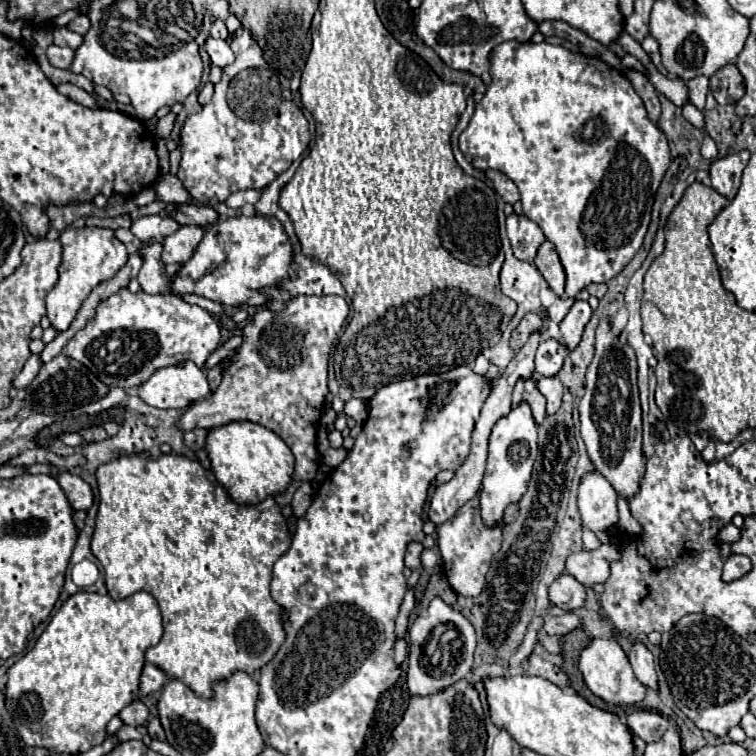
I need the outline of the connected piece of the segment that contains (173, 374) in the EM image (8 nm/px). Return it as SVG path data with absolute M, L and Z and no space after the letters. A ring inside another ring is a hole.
M183 363L183 367L163 367L139 387L139 395L145 403L159 409L185 409L195 401L203 401L211 395L207 377L195 363Z

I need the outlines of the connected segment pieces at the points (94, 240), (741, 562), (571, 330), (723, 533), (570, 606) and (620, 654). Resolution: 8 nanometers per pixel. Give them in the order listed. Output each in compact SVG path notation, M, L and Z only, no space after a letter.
M67 227L59 233L59 243L63 247L59 279L47 293L45 307L51 325L57 331L65 331L73 323L81 303L87 299L93 287L97 287L103 279L109 279L119 267L123 267L123 263L127 261L127 247L115 237L111 229L101 227Z
M731 555L725 561L725 567L723 567L723 579L725 581L735 581L735 579L741 579L743 575L747 575L749 571L751 571L749 557L745 557L745 555Z
M575 301L575 305L567 313L567 317L561 321L561 325L559 325L561 327L561 343L569 351L577 349L577 345L581 341L581 335L583 335L583 329L591 319L591 313L593 311L591 311L587 301Z
M729 523L729 525L725 525L721 531L719 531L719 541L721 543L735 543L737 539L739 539L739 529L733 525L733 523Z
M559 575L549 587L549 601L563 611L575 611L583 607L585 601L585 587L575 581L571 575Z
M591 639L591 643L587 647L581 649L579 655L579 671L583 673L583 679L587 683L587 687L601 697L607 703L623 703L623 705L633 705L637 701L643 699L645 695L645 687L635 679L635 673L629 665L629 659L625 655L625 651L619 647L619 643L615 639Z

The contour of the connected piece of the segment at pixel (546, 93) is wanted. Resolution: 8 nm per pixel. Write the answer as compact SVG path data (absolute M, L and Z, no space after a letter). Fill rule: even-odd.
M507 41L495 47L493 57L491 57L491 78L492 81L487 87L487 91L481 99L481 103L475 107L475 113L467 125L467 129L459 137L459 149L463 151L465 159L471 161L475 169L497 169L505 173L521 193L521 203L523 203L523 213L541 227L545 237L555 245L559 259L563 263L563 269L567 273L567 283L565 283L565 293L563 299L575 299L577 293L591 283L607 283L613 277L617 277L625 265L635 257L635 253L641 249L647 227L651 223L651 207L653 207L653 197L657 193L657 187L671 163L669 157L669 147L665 135L659 131L655 123L649 121L647 111L643 107L643 101L635 93L633 85L629 83L627 77L623 77L620 71L613 69L597 57L591 57L579 53L579 51L569 51L563 45L549 45L549 43L519 43L519 41Z

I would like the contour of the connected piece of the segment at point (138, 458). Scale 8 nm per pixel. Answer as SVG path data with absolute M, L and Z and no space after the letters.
M145 453L121 455L117 459L111 459L109 463L99 465L95 471L95 477L97 477L97 487L99 487L99 509L97 509L97 517L95 517L95 533L91 539L91 551L105 569L107 591L113 599L125 599L125 597L133 595L135 591L147 591L157 599L161 615L163 615L165 633L155 647L147 649L145 659L149 663L155 663L169 677L179 677L199 697L211 697L211 685L219 679L227 679L233 671L241 669L241 671L247 671L253 675L257 669L261 669L265 663L269 663L285 639L285 631L279 621L281 609L269 595L269 583L273 577L275 561L291 545L291 535L287 531L287 523L281 515L279 505L273 501L273 497L267 497L263 501L263 507L261 505L235 505L227 497L225 489L217 483L211 469L207 471L197 459L189 459L189 457L177 455L177 453L161 453L157 459L149 459Z

